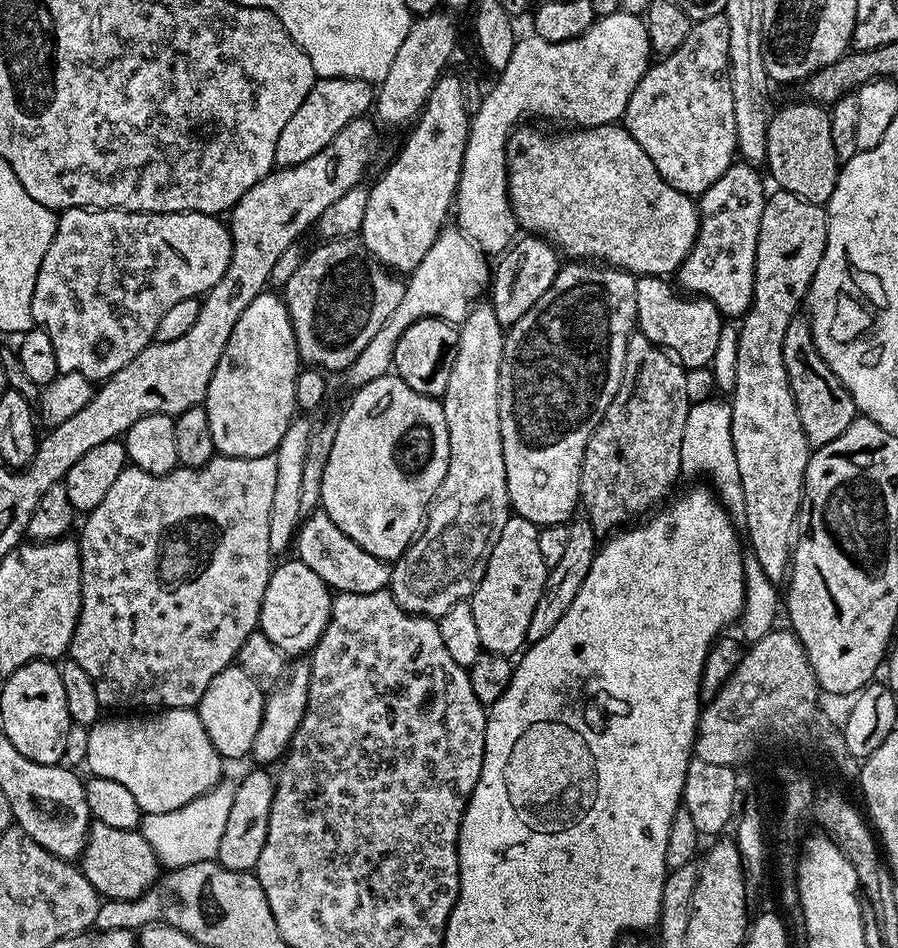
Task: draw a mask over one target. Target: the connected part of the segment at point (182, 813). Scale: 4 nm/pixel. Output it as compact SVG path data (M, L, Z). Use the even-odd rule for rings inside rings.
M231 783L215 784L209 792L203 792L178 810L145 815L138 830L146 842L154 846L154 854L160 859L161 865L169 869L203 860L215 860L218 842L222 842L222 830L226 830L226 818L230 818L230 810L234 806L235 793L235 787Z

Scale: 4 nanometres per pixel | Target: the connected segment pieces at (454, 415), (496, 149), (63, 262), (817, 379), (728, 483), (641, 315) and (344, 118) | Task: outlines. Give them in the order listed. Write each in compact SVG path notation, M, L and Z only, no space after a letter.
M480 302L468 311L468 317L458 326L460 337L456 347L456 357L454 358L454 370L450 370L450 386L446 386L442 403L446 414L446 430L450 434L450 466L446 466L446 478L442 478L442 486L434 494L431 504L428 505L427 513L424 517L423 525L412 544L402 553L391 565L392 579L390 581L390 591L392 596L406 610L414 616L431 616L439 618L450 610L458 602L468 600L476 587L482 582L482 574L486 574L486 562L490 558L490 550L494 550L494 542L498 542L498 537L502 535L502 526L506 526L510 515L510 505L508 503L508 487L506 486L506 466L502 458L502 430L500 429L500 407L498 398L500 397L500 363L502 362L502 350L504 349L504 338L506 335L505 325L494 318L494 310L491 303Z
M622 11L593 20L582 35L566 42L546 42L535 34L528 34L525 40L524 37L517 39L510 62L506 62L504 69L495 77L496 85L485 94L480 109L477 112L475 109L468 125L468 141L454 197L454 220L456 216L460 223L457 224L459 231L485 254L507 252L518 232L516 216L510 210L506 183L506 149L510 133L525 122L540 122L536 121L540 119L577 129L617 123L630 102L630 94L634 94L638 82L648 73L653 56L643 19Z
M65 208L59 213L56 222L56 233L50 242L50 250L46 250L46 258L42 258L42 266L38 266L38 278L34 282L34 298L32 299L32 323L35 327L41 328L46 334L50 334L50 346L54 346L54 358L58 358L58 373L69 372L70 374L82 374L91 382L103 382L111 380L112 376L126 366L137 354L153 343L158 330L158 322L162 322L162 314L170 310L170 306L175 306L178 302L183 302L186 298L203 297L215 284L226 274L226 266L230 266L230 254L232 253L232 234L227 223L224 224L219 215L210 212L127 212L125 208Z
M797 314L790 318L790 326L786 326L786 335L782 337L782 362L786 366L786 378L798 406L798 418L802 418L802 430L808 439L809 449L815 450L834 442L846 426L858 419L858 413L854 398L850 398L838 374L834 374L834 370L830 370L818 354L818 346L814 346L812 321L807 315Z
M713 398L696 404L691 403L688 407L685 433L682 436L680 471L685 477L704 472L713 484L711 487L717 499L729 515L740 518L745 512L745 498L739 477L738 460L734 453L732 422L732 406L725 399L722 401Z
M642 276L636 281L636 328L650 342L676 357L685 369L707 368L720 348L725 317L705 296L685 294L662 276Z
M326 78L317 79L315 86L306 94L306 102L294 110L290 122L286 122L282 134L278 134L278 146L274 146L276 168L289 168L306 162L306 158L314 158L322 146L330 146L330 138L342 130L352 120L361 119L364 112L373 107L374 88L369 81L358 78Z

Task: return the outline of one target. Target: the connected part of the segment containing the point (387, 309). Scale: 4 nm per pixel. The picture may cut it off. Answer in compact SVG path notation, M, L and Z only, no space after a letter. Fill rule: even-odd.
M359 239L330 240L317 243L312 253L303 257L290 280L282 289L284 305L294 326L294 338L298 346L298 354L305 365L323 370L325 373L343 373L366 350L370 338L382 330L382 326L398 310L398 302L402 302L405 281L393 274L383 264L369 257L368 251Z

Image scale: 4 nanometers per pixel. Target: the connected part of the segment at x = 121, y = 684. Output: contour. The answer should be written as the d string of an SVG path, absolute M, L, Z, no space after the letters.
M219 454L201 468L178 466L164 476L146 474L146 470L126 466L110 491L92 512L83 517L78 543L82 566L82 590L80 613L74 630L70 658L90 674L94 690L98 694L101 709L112 710L160 710L165 708L196 708L206 686L222 670L233 667L242 642L257 631L260 622L262 594L266 594L266 582L274 567L274 553L270 550L270 506L274 499L274 485L278 479L278 462L275 455L262 458L230 458Z

